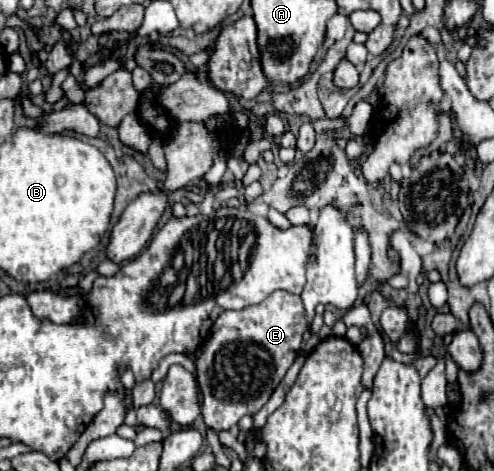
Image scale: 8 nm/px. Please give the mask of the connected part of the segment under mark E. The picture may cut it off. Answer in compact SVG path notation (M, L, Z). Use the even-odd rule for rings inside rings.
M274 291L264 303L240 311L222 311L202 345L200 357L194 361L206 427L216 433L228 431L244 415L258 413L300 353L306 329L308 319L300 295L288 291Z

